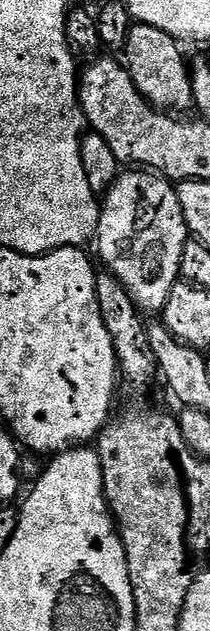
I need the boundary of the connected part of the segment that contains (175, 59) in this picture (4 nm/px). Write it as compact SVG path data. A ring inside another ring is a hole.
M134 23L127 34L123 63L128 68L139 94L154 108L172 110L185 114L193 108L193 91L191 90L190 65L185 64L181 53L182 45L171 34L155 30L155 26Z

